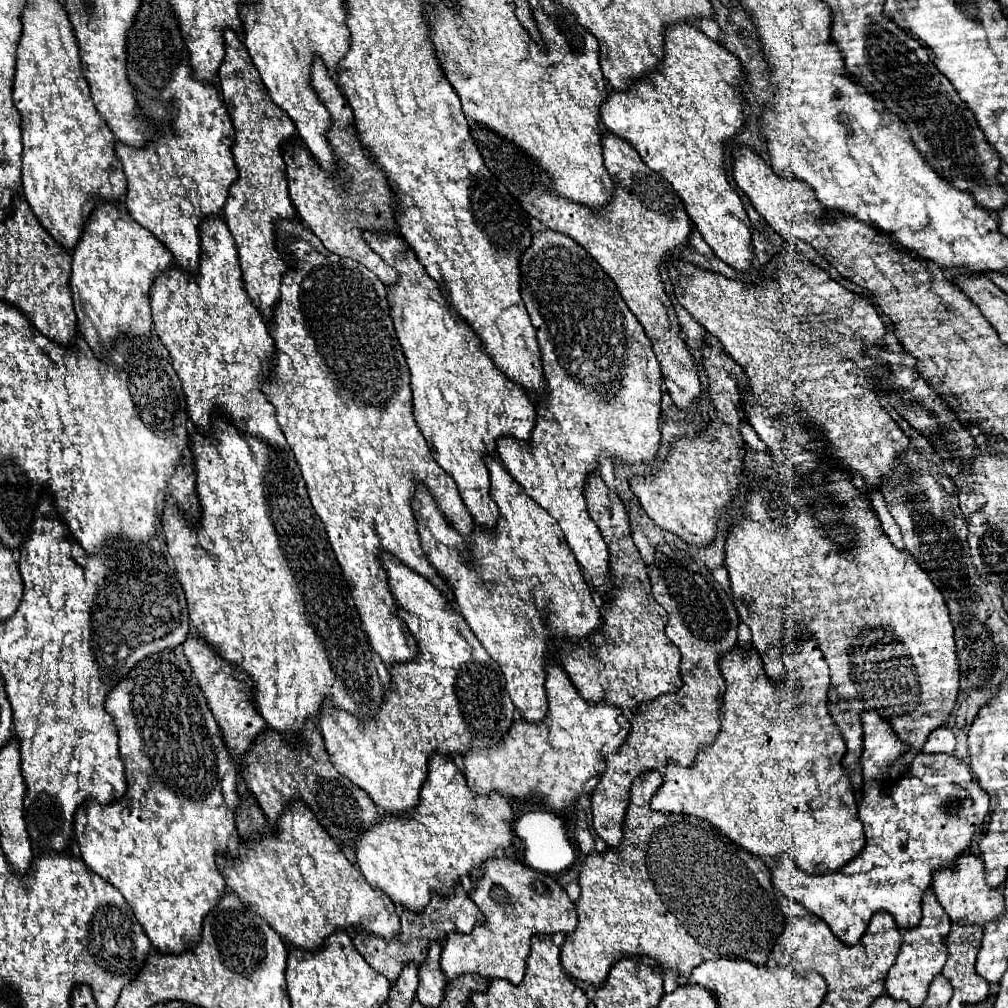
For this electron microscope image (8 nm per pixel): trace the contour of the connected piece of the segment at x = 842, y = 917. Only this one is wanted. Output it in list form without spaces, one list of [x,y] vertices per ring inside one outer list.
[[[872,710],[862,712],[862,732],[864,732],[864,750],[860,756],[860,764],[864,784],[862,784],[862,800],[858,804],[858,816],[866,832],[866,844],[862,852],[840,870],[824,874],[808,874],[800,870],[794,856],[790,854],[782,854],[772,866],[772,884],[788,898],[800,902],[808,912],[820,916],[846,946],[854,946],[862,938],[872,914],[876,914],[878,910],[890,912],[896,918],[898,926],[902,928],[918,926],[922,918],[920,902],[924,892],[932,884],[934,870],[938,866],[948,866],[954,858],[966,852],[972,844],[972,838],[982,830],[984,818],[988,816],[988,796],[986,792],[982,792],[982,788],[978,788],[978,782],[972,780],[970,768],[962,760],[948,754],[920,752],[910,762],[906,772],[900,774],[896,782],[890,782],[888,768],[894,764],[894,760],[902,756],[904,744],[900,742],[892,726]]]

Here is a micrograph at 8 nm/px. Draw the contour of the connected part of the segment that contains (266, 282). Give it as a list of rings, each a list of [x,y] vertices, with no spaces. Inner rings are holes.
[[[226,30],[224,44],[226,54],[218,68],[218,82],[222,100],[236,130],[232,154],[238,168],[238,178],[228,190],[222,212],[238,246],[246,292],[260,314],[268,320],[274,304],[278,302],[282,274],[288,270],[288,264],[276,250],[274,242],[276,218],[296,218],[296,210],[288,196],[288,180],[282,160],[282,144],[294,140],[296,128],[290,116],[286,116],[286,112],[282,112],[270,100],[260,74],[254,68],[250,54],[246,52],[246,46],[240,42],[240,36],[234,30]]]

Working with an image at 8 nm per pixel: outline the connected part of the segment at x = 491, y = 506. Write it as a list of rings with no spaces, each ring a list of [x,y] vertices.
[[[366,230],[362,238],[400,274],[398,284],[386,286],[386,298],[390,302],[396,338],[410,370],[414,420],[418,420],[418,428],[436,462],[458,484],[472,518],[482,528],[492,530],[498,520],[498,506],[490,498],[490,476],[484,456],[496,454],[496,440],[500,436],[510,434],[518,440],[530,438],[536,424],[534,402],[520,384],[496,368],[492,358],[484,352],[478,334],[450,308],[438,282],[428,276],[400,234]]]

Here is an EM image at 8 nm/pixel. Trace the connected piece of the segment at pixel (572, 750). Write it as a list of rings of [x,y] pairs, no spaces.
[[[550,660],[544,668],[548,696],[544,720],[528,722],[516,718],[494,748],[464,752],[462,760],[464,776],[476,792],[488,794],[490,790],[496,790],[508,798],[530,796],[534,792],[550,810],[560,812],[570,808],[582,794],[592,794],[604,768],[604,756],[618,752],[628,736],[630,722],[620,708],[610,702],[588,704],[588,700],[578,694],[560,662]]]

